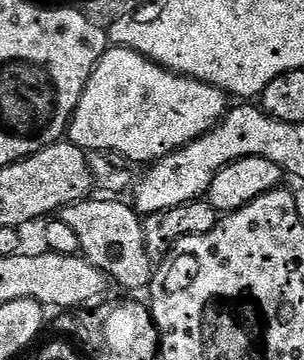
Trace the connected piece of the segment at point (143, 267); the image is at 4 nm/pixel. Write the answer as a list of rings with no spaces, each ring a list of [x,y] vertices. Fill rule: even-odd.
[[[87,200],[66,206],[60,211],[60,220],[80,236],[83,248],[98,246],[94,255],[89,255],[88,261],[102,271],[103,274],[114,278],[122,286],[130,290],[149,287],[152,277],[152,263],[146,251],[146,232],[139,215],[133,205],[120,202],[122,200],[104,200],[108,202],[94,202]],[[99,230],[99,234],[94,234]]]

